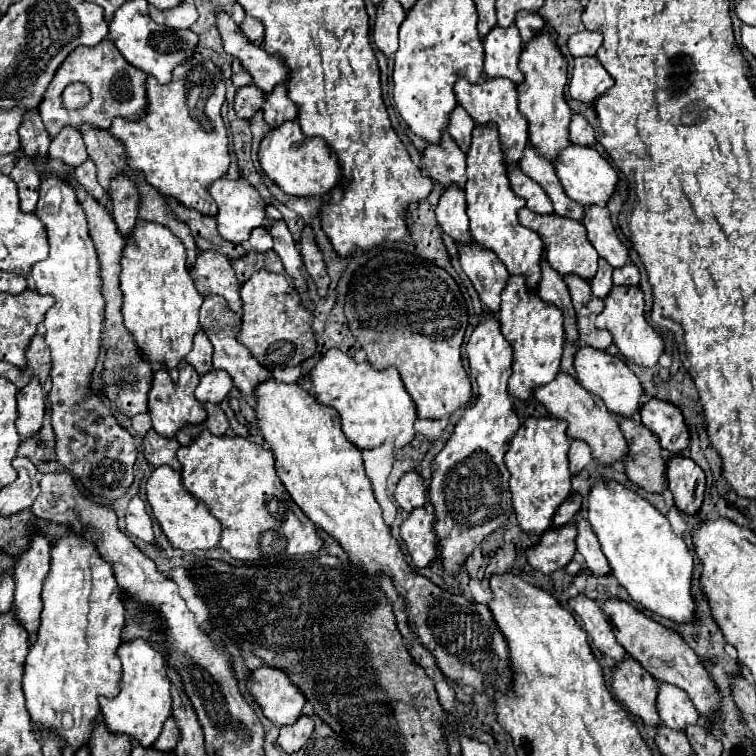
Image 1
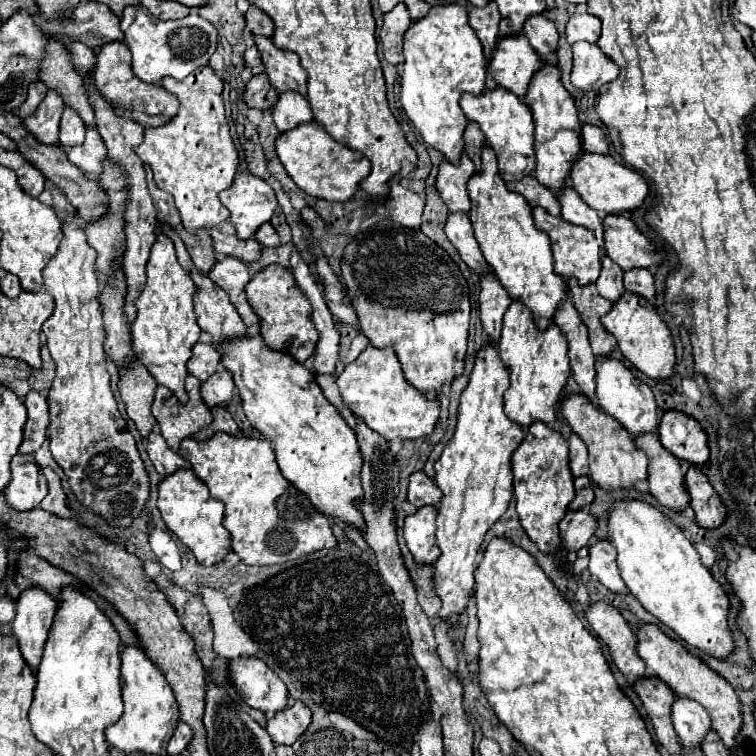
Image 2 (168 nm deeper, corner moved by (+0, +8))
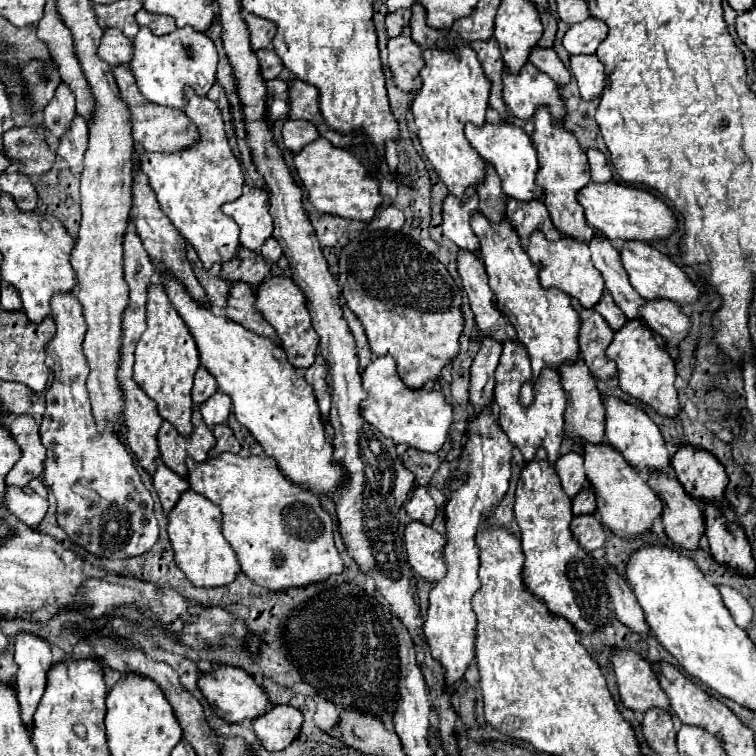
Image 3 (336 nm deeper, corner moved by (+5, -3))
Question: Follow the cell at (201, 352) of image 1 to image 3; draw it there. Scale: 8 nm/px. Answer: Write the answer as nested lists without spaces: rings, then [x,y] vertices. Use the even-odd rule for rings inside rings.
[[[200,366],[196,370],[196,374],[194,374],[194,388],[192,388],[192,400],[194,400],[194,404],[202,404],[216,390],[218,390],[218,386],[216,386],[214,376],[204,366]]]

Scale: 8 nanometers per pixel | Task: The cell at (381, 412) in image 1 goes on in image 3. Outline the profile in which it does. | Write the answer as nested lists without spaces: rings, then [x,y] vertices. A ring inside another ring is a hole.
[[[392,356],[374,358],[362,370],[362,388],[368,392],[368,398],[362,402],[364,420],[394,444],[406,444],[422,452],[438,452],[442,448],[452,424],[452,406],[438,390],[410,390],[404,386]]]

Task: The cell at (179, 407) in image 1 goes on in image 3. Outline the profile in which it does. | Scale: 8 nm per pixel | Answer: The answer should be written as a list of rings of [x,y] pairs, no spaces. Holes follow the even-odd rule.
[[[194,406],[192,412],[192,436],[180,436],[176,432],[176,428],[172,428],[172,424],[168,424],[166,420],[160,426],[158,432],[158,446],[160,446],[160,458],[164,460],[164,464],[168,468],[172,468],[176,474],[186,478],[186,466],[184,460],[192,458],[192,460],[206,460],[208,450],[216,444],[212,430],[204,424],[198,408]]]

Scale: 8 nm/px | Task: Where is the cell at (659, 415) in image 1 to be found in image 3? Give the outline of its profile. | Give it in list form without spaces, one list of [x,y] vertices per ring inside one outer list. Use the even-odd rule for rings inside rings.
[[[680,444],[672,456],[670,466],[690,496],[710,502],[722,500],[726,506],[722,488],[726,488],[728,476],[724,472],[724,466],[710,452],[694,448],[690,444]]]

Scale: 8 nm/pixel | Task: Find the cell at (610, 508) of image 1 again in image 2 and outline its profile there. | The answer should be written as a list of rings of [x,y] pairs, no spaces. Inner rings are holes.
[[[619,501],[613,503],[609,513],[609,537],[615,547],[609,541],[595,541],[589,549],[591,575],[617,595],[631,591],[651,615],[673,629],[689,647],[697,647],[715,659],[727,659],[733,653],[735,645],[727,621],[729,597],[701,563],[697,549],[677,525],[643,501]]]

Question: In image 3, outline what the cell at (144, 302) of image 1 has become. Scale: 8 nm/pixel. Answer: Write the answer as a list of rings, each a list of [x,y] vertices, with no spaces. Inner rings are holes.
[[[162,284],[148,286],[148,304],[146,304],[146,330],[136,344],[136,364],[134,364],[134,380],[138,386],[158,404],[158,412],[164,420],[176,426],[176,430],[184,436],[192,432],[192,376],[200,366],[200,356],[192,334],[184,320],[180,320],[174,310],[170,298],[166,296],[166,288]]]

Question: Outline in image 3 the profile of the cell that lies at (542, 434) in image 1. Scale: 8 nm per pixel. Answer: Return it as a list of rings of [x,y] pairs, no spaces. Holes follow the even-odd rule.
[[[538,448],[534,460],[526,464],[524,472],[520,472],[520,480],[516,486],[514,516],[520,528],[520,542],[526,556],[524,582],[532,594],[546,602],[552,614],[564,616],[568,622],[572,622],[576,630],[594,632],[602,624],[608,624],[608,616],[612,614],[612,610],[608,608],[608,592],[604,588],[602,566],[596,560],[592,566],[588,552],[584,552],[570,534],[570,520],[574,518],[570,498],[580,492],[586,480],[584,458],[578,452],[568,452],[558,458],[556,470],[552,464],[536,464],[544,460],[546,452],[544,448]]]

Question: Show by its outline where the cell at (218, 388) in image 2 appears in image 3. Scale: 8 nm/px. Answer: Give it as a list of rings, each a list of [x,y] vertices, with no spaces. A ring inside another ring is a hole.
[[[216,392],[214,396],[210,396],[204,404],[200,404],[200,412],[202,412],[202,418],[208,426],[216,426],[216,424],[222,424],[226,422],[228,414],[230,414],[230,408],[232,408],[232,402],[226,394],[222,392]]]

